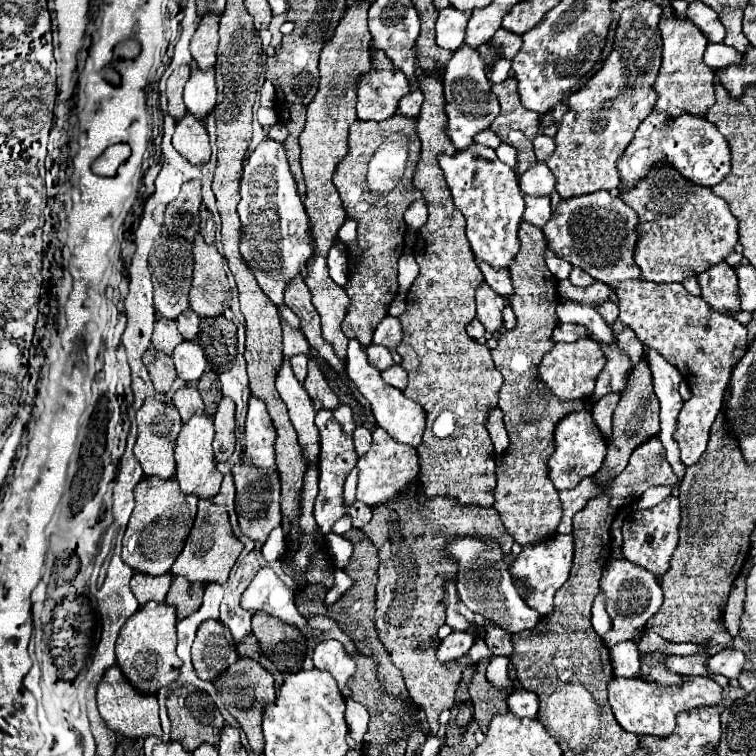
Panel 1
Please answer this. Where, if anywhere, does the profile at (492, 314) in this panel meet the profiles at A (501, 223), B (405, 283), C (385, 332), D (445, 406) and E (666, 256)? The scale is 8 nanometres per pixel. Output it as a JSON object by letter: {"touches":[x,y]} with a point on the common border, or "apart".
{"A":"apart","B":"apart","C":"apart","D":{"touches":[475,298]},"E":"apart"}

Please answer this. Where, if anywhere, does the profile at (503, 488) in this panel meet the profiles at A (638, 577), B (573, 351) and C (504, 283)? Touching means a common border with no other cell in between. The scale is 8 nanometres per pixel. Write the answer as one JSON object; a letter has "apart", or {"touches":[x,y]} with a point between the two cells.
{"A":"apart","B":{"touches":[546,385]},"C":{"touches":[511,282]}}

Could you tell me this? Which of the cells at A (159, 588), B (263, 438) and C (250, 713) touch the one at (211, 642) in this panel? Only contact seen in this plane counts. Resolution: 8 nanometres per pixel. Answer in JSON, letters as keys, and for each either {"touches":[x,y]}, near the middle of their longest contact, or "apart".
{"A":"apart","B":"apart","C":{"touches":[225,669]}}

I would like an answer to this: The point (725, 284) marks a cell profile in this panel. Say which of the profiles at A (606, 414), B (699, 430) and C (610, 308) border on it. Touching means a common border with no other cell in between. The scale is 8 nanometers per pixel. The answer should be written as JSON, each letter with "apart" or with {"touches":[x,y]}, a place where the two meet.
{"A":"apart","B":{"touches":[714,309]},"C":"apart"}

